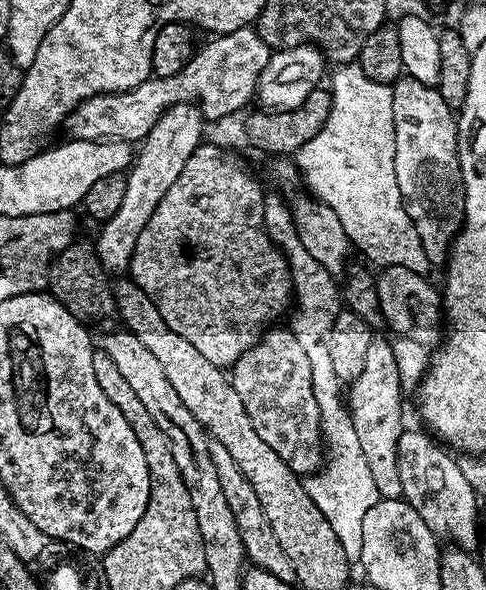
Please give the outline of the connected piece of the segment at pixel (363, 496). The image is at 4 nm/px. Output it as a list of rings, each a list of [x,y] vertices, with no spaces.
[[[349,437],[347,449],[333,447],[333,456],[326,458],[325,467],[320,468],[318,473],[304,476],[302,480],[309,498],[321,509],[340,539],[349,561],[358,562],[361,558],[361,519],[365,519],[365,511],[381,499],[369,471],[368,460],[361,453],[360,441],[357,437]]]

